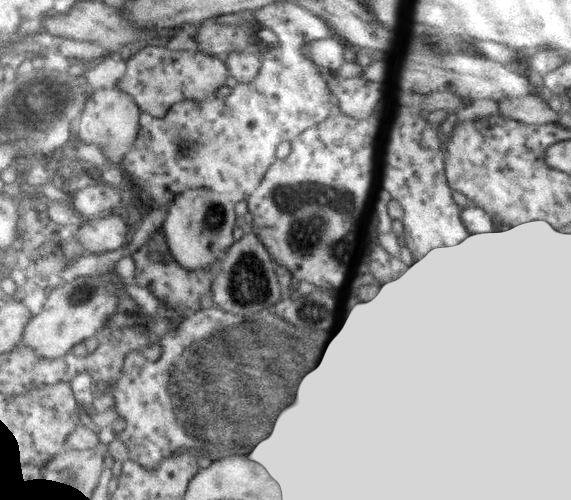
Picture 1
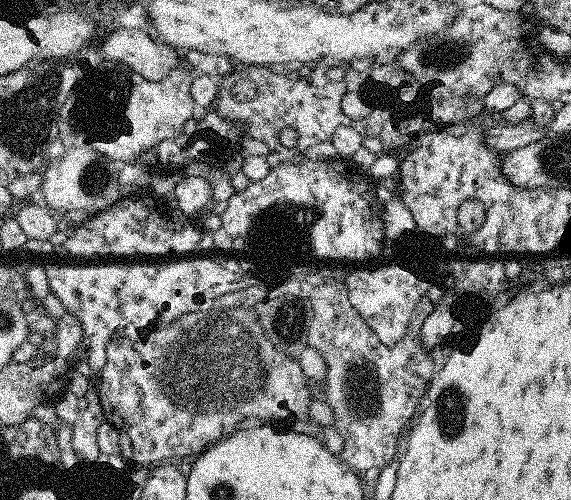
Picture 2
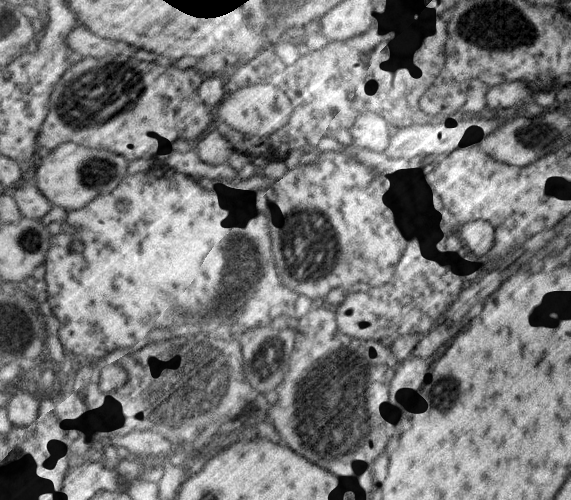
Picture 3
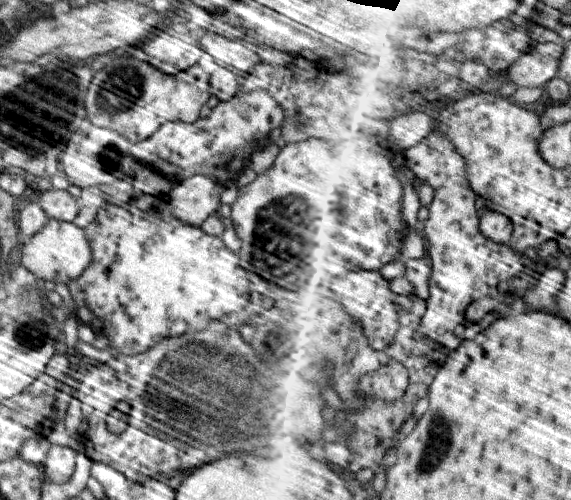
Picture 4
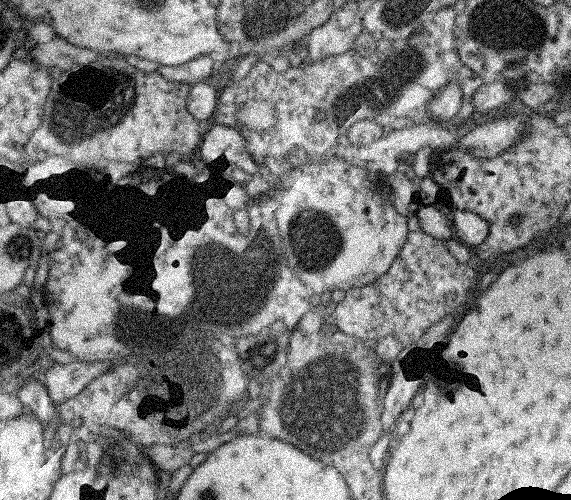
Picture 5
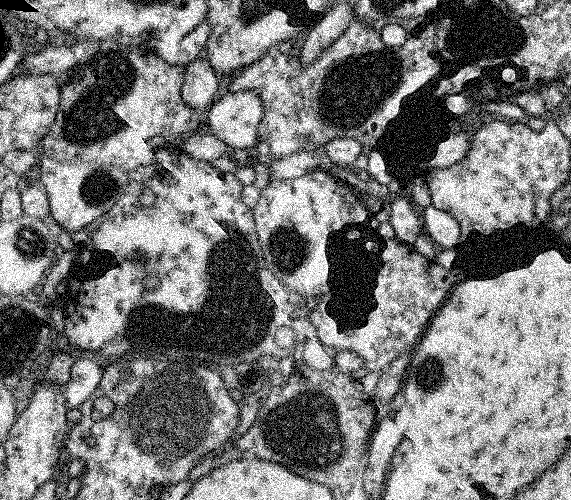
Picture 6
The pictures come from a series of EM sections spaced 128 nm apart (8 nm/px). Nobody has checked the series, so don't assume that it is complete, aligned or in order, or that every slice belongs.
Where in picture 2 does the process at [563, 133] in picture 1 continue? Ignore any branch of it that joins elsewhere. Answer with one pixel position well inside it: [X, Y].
[446, 166]

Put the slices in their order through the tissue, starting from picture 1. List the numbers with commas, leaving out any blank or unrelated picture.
1, 4, 2, 3, 5, 6

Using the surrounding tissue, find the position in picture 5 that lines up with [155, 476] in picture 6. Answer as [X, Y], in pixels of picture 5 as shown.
[159, 453]

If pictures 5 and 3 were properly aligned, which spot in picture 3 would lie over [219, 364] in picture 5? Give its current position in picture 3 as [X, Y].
[215, 370]

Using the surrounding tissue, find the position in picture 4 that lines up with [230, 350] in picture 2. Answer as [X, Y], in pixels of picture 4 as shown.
[211, 381]

